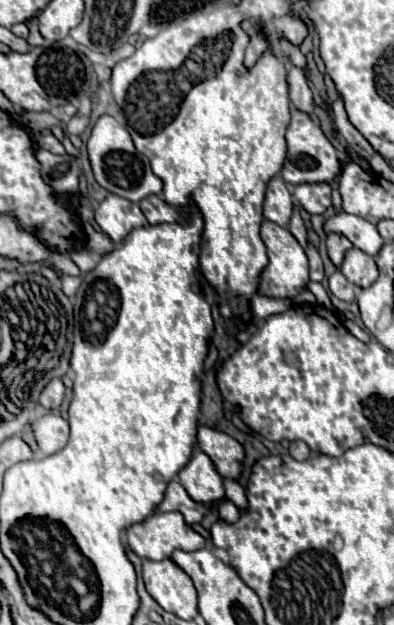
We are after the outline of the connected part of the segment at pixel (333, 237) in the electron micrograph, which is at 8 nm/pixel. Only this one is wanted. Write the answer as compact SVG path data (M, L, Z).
M330 233L328 241L326 241L326 247L328 247L328 255L330 255L332 263L338 267L342 263L342 259L344 259L344 253L352 247L352 243L348 243L348 239L344 235Z

